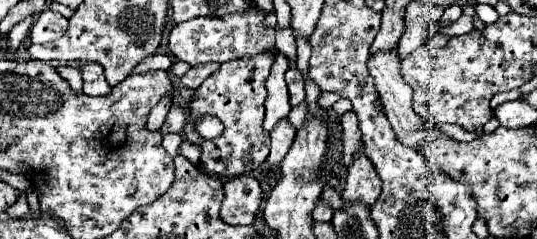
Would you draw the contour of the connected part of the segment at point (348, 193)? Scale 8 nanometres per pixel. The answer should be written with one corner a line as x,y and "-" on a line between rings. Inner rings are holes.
361,148
357,160
347,170
347,180
341,198
343,202
365,202
365,206
371,208
379,198
379,194
381,194
381,180

